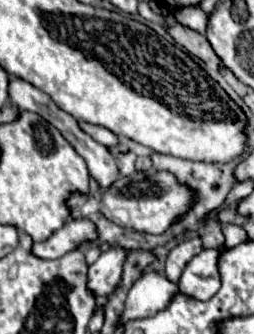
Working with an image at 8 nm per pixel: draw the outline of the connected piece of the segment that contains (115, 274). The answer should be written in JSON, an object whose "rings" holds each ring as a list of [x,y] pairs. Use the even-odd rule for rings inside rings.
{"rings":[[[115,245],[109,251],[101,253],[93,265],[89,265],[89,289],[97,297],[109,295],[117,287],[121,273],[123,273],[127,253],[129,251],[125,247]]]}

